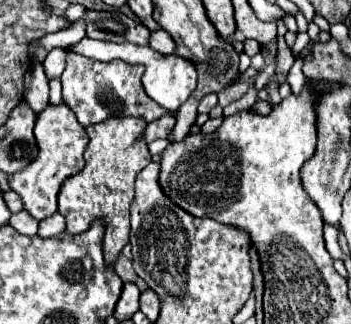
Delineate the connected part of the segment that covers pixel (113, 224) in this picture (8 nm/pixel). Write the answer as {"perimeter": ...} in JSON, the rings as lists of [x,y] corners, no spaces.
{"perimeter":[[[107,118],[87,128],[89,144],[85,150],[85,168],[67,180],[59,192],[59,214],[65,218],[65,230],[69,234],[85,232],[93,220],[103,222],[103,254],[107,266],[115,266],[123,246],[129,242],[129,206],[135,178],[141,168],[151,162],[151,154],[143,140],[143,128],[145,124],[135,118]]]}

